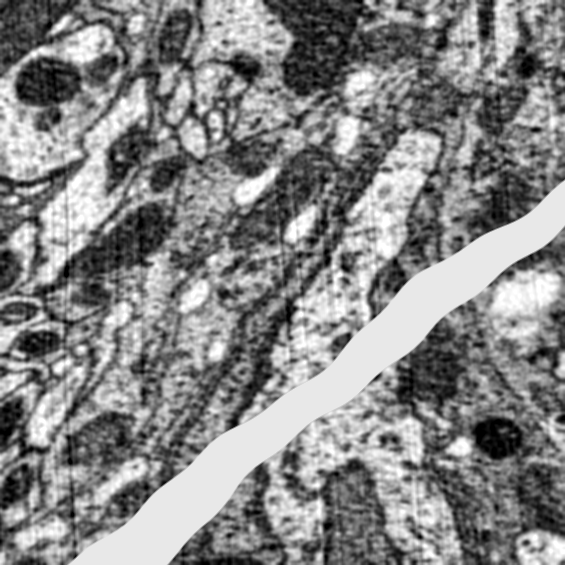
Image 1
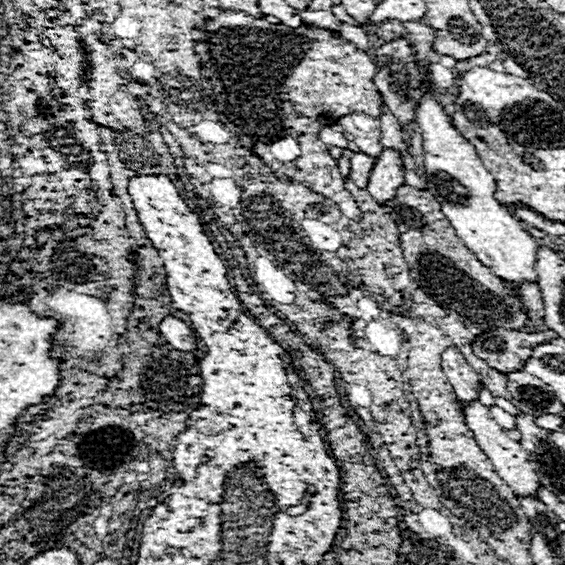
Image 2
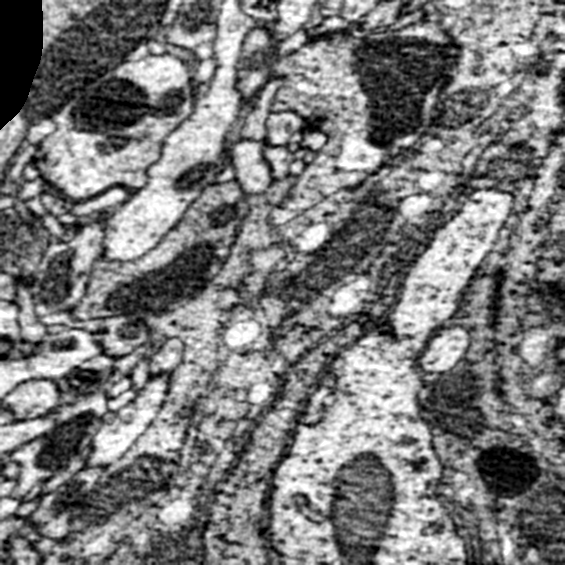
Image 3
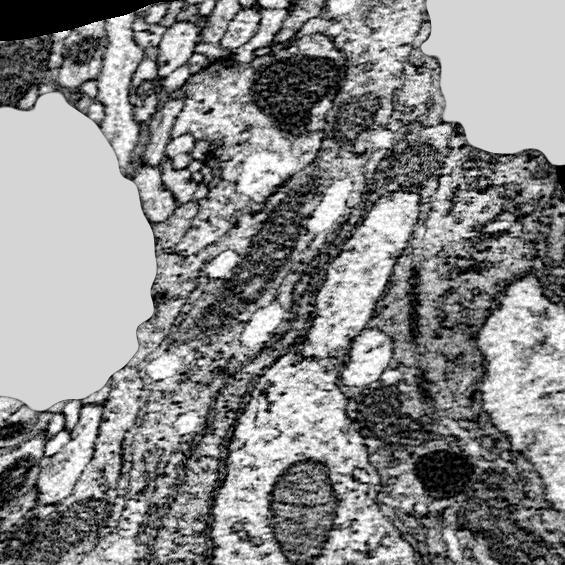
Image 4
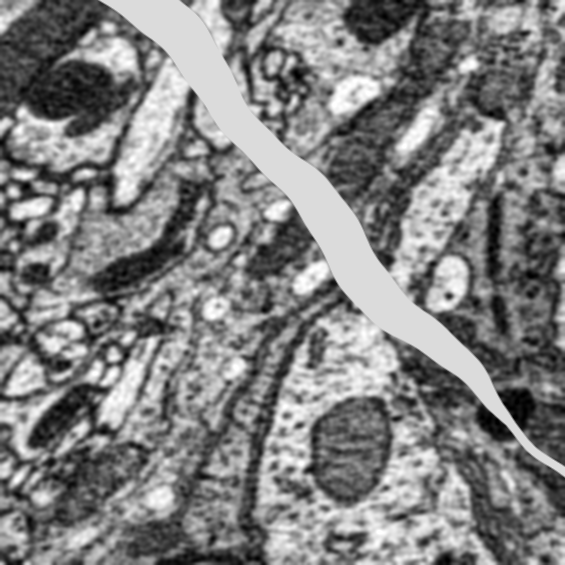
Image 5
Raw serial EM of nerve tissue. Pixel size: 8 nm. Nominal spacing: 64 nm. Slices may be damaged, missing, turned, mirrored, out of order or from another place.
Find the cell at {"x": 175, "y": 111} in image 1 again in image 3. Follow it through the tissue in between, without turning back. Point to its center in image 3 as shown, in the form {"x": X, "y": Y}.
{"x": 254, "y": 129}

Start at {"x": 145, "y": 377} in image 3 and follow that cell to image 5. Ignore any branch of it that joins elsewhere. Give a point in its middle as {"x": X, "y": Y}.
{"x": 128, "y": 339}

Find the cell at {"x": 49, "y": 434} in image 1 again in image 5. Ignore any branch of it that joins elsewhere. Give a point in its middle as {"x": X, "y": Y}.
{"x": 110, "y": 414}

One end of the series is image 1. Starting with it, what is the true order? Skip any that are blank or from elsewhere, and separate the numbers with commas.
1, 2, 3, 4, 5

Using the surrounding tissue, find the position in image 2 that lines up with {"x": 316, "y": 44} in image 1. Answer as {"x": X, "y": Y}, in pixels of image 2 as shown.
{"x": 258, "y": 97}

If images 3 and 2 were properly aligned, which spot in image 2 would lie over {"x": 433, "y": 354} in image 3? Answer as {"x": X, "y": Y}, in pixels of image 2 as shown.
{"x": 191, "y": 338}

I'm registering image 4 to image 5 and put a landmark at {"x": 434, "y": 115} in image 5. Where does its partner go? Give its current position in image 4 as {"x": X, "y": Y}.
{"x": 349, "y": 187}

